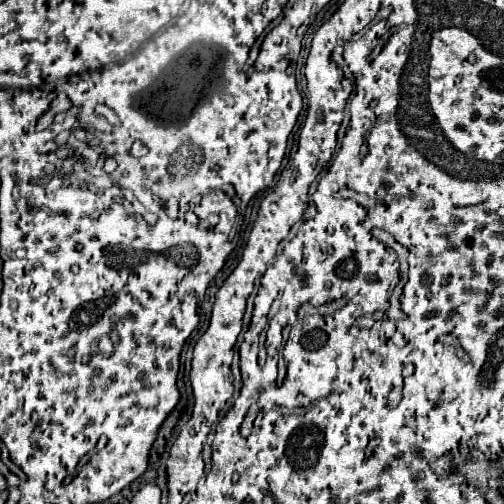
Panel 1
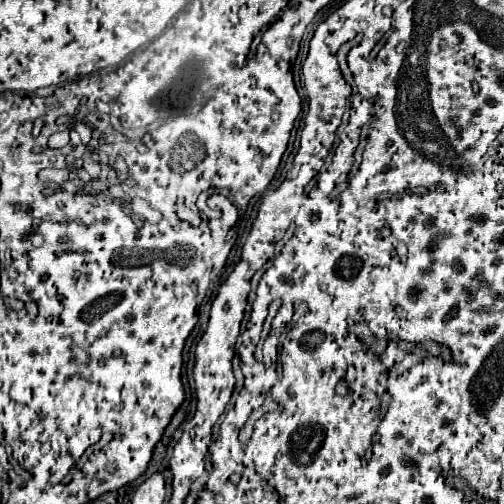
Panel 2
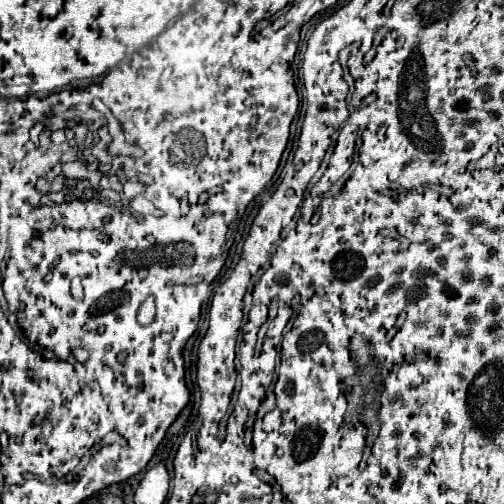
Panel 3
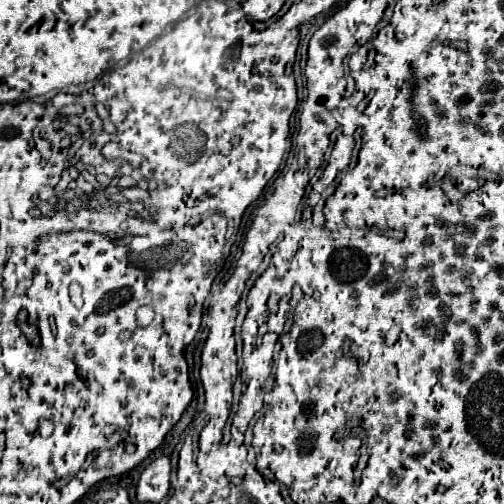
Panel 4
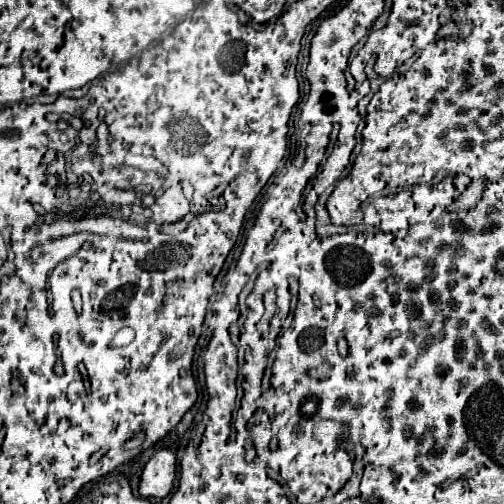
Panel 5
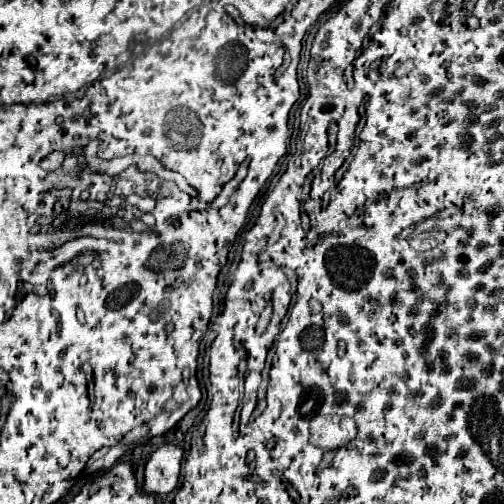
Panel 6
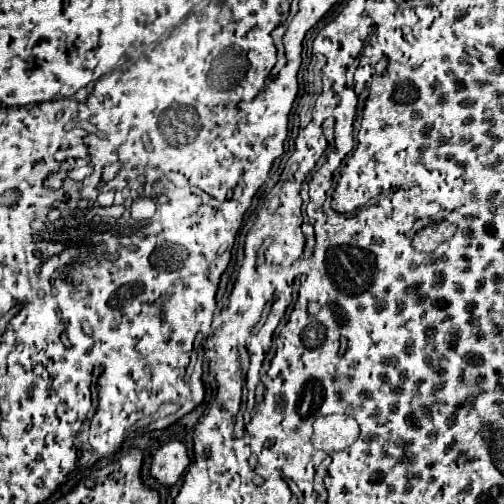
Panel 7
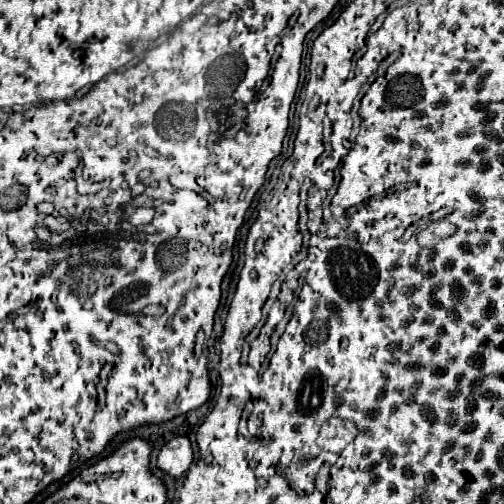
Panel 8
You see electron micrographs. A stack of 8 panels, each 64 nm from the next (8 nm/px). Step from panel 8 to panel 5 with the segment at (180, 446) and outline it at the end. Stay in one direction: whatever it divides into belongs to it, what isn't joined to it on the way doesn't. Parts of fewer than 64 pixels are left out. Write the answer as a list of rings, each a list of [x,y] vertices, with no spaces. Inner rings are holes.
[[[160,450],[144,466],[138,492],[142,498],[164,498],[170,494],[174,478],[176,478],[176,454],[172,450]]]

